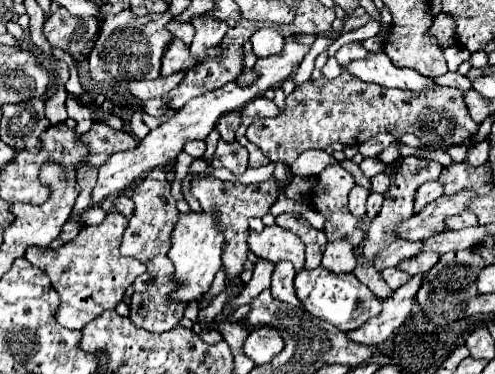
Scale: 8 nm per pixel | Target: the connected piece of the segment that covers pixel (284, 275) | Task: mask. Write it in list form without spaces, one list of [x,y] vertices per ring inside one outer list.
[[[277,261],[273,267],[273,297],[287,301],[291,305],[301,305],[295,291],[293,291],[293,279],[295,279],[295,269],[289,261]]]

